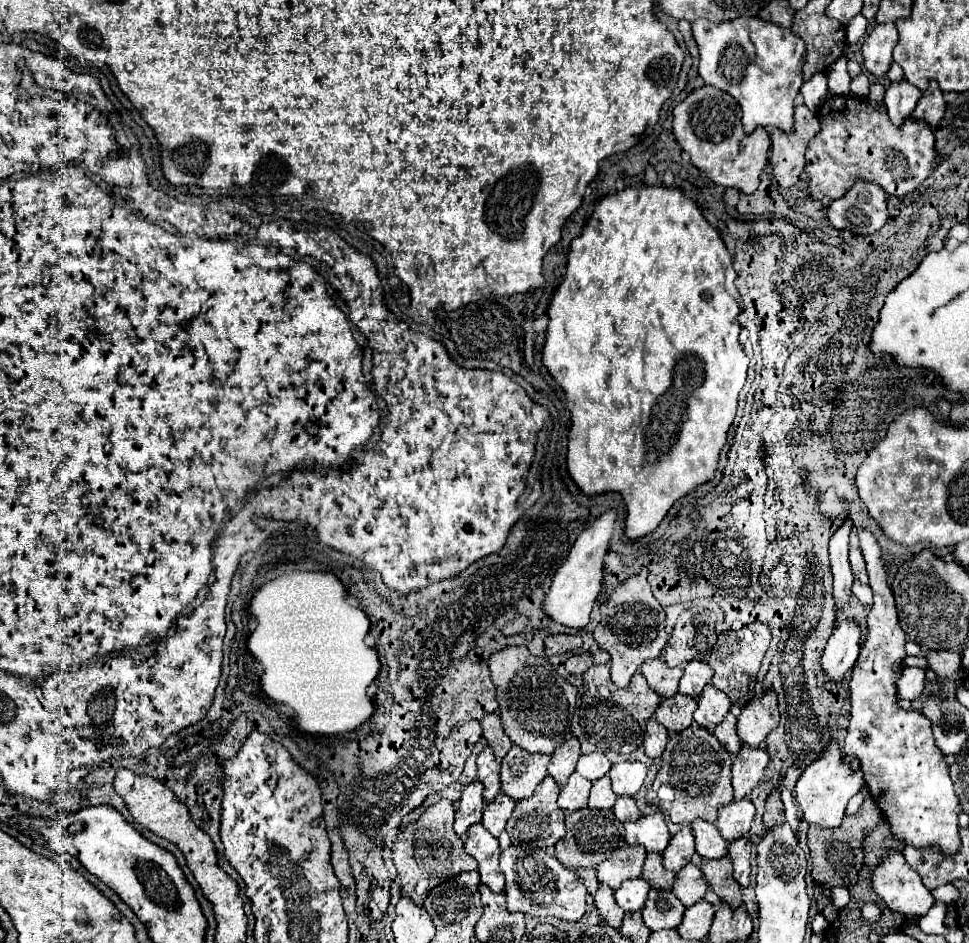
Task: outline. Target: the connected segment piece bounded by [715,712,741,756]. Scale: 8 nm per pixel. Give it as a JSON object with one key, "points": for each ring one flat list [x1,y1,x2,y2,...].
{"points":[[729,712,723,722,715,728,715,736,719,738,719,742,735,756,739,752,739,746,741,746,741,738,737,736,737,730,735,730,735,722,737,718]]}

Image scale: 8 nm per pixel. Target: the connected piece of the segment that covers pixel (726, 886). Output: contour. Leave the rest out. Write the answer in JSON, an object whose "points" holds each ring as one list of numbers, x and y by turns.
{"points":[[723,856,719,860,701,860,701,870,707,880,707,884,715,890,715,894,731,904,731,908,741,906,741,886,733,878,733,864,729,856]]}

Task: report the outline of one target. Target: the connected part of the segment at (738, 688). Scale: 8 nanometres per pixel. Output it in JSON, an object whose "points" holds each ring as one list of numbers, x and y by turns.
{"points":[[751,622,737,630,725,630,723,634,717,636,717,642,711,648,711,658,709,658,709,666,715,670,713,686,723,690,733,704,743,706,755,696,753,694,755,676,765,656,765,648,769,648,769,642,771,642,769,626,761,622]]}

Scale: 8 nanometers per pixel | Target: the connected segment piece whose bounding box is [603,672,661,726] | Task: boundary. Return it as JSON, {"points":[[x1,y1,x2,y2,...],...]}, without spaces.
{"points":[[639,672,633,674,627,688,617,688,613,682,607,684,607,688,603,688,603,698,611,698,615,706,623,706,623,710,627,710,627,714,631,714,639,726,645,726,647,720,653,718,661,702,661,696,649,688,647,680]]}

